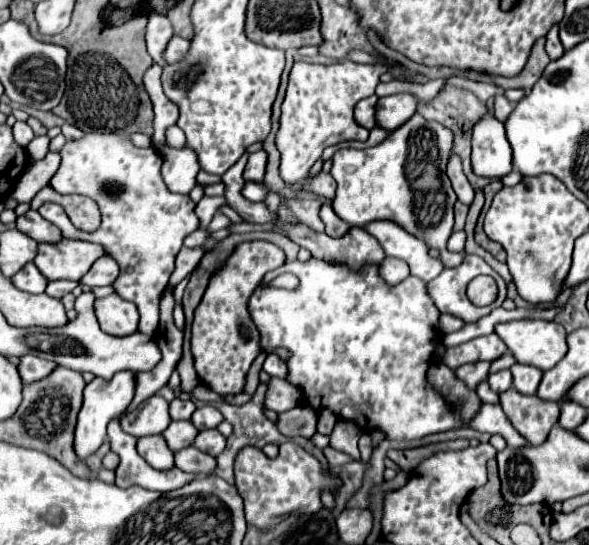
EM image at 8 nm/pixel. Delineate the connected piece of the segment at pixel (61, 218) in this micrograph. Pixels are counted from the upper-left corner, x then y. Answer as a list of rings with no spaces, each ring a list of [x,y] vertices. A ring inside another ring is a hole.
[[[88,133],[78,141],[68,141],[62,147],[60,155],[62,155],[62,163],[60,163],[56,175],[52,177],[50,185],[58,193],[82,193],[82,195],[94,199],[100,205],[102,225],[92,233],[80,231],[80,229],[72,227],[72,221],[68,219],[66,211],[60,205],[42,205],[38,209],[40,215],[44,215],[44,219],[54,223],[62,231],[64,237],[98,243],[104,247],[104,251],[110,257],[116,259],[116,263],[120,265],[120,275],[112,283],[112,287],[122,299],[136,303],[136,307],[140,311],[138,331],[146,333],[146,335],[154,335],[156,327],[158,327],[158,301],[160,301],[160,295],[164,293],[164,289],[168,287],[168,279],[174,271],[174,257],[178,255],[184,237],[198,229],[198,217],[194,213],[196,205],[192,203],[192,199],[188,195],[176,195],[172,191],[168,191],[168,187],[164,185],[164,179],[160,175],[162,161],[160,161],[160,153],[156,149],[152,149],[152,147],[138,149],[126,137],[118,137],[114,133],[110,133],[110,135]]]

